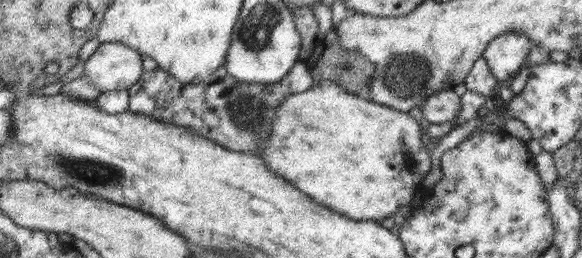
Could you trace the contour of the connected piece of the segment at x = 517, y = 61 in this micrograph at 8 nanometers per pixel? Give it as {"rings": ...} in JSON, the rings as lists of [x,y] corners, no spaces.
{"rings":[[[504,32],[491,40],[481,56],[496,80],[506,80],[524,67],[530,46],[525,34]]]}

